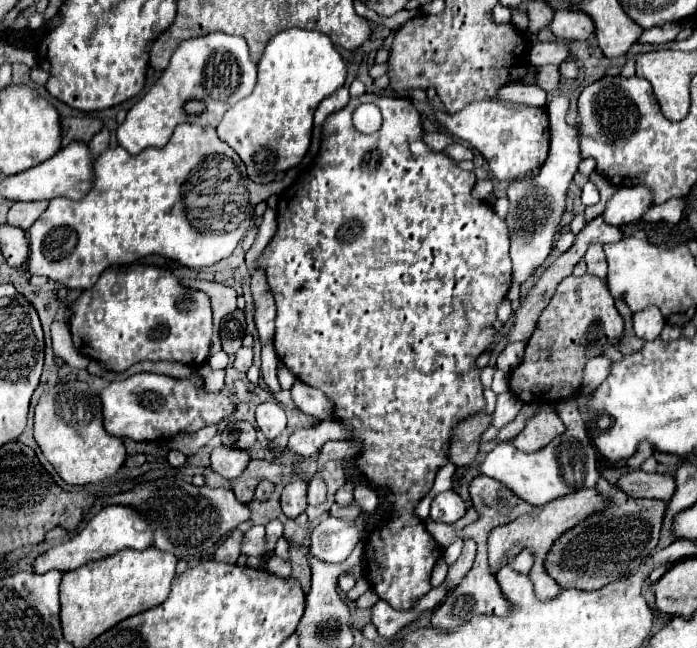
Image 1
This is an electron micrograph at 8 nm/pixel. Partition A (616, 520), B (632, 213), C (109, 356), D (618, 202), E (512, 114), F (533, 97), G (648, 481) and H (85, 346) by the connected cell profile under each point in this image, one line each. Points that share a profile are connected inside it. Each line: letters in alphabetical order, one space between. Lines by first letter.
A
B D
C H
E
F
G

